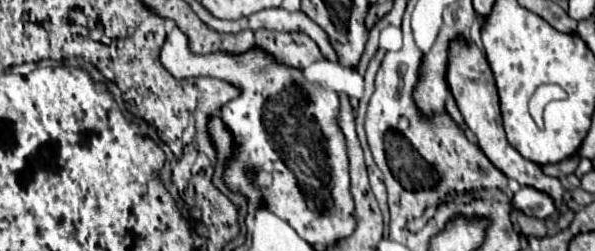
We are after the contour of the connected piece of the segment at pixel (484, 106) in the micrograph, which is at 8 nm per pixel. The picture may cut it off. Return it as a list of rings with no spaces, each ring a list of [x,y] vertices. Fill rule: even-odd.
[[[466,44],[466,48],[454,48],[454,56],[450,56],[450,72],[448,72],[448,84],[452,90],[452,96],[458,104],[460,114],[464,116],[464,122],[478,138],[478,146],[486,154],[486,158],[502,170],[508,178],[514,178],[520,186],[536,188],[544,194],[548,194],[558,210],[566,206],[566,188],[558,178],[550,178],[542,172],[542,168],[516,152],[510,142],[506,140],[504,128],[502,128],[502,114],[500,114],[500,100],[498,90],[494,84],[494,74],[490,72],[490,64],[484,56],[484,52],[476,44]]]

